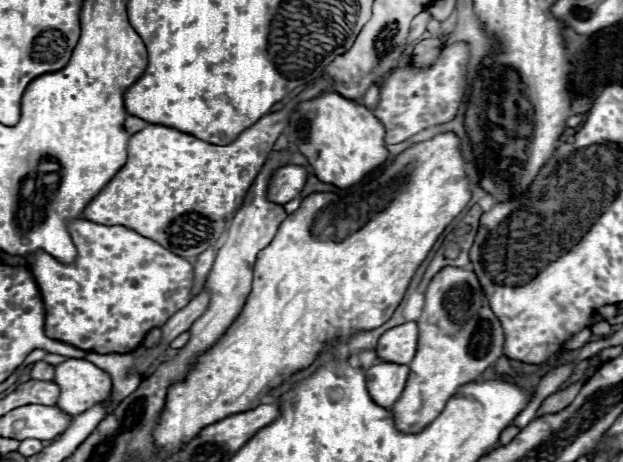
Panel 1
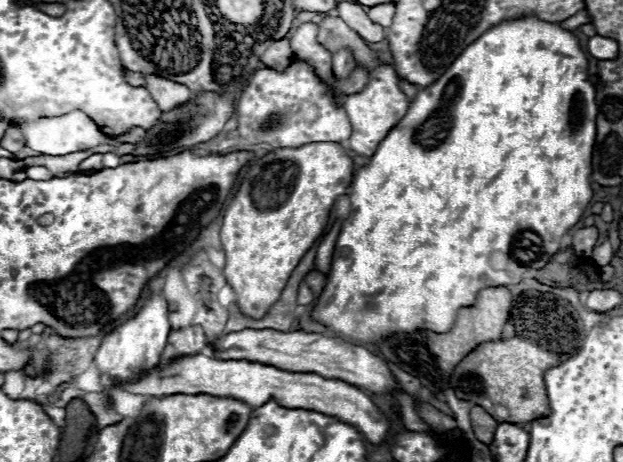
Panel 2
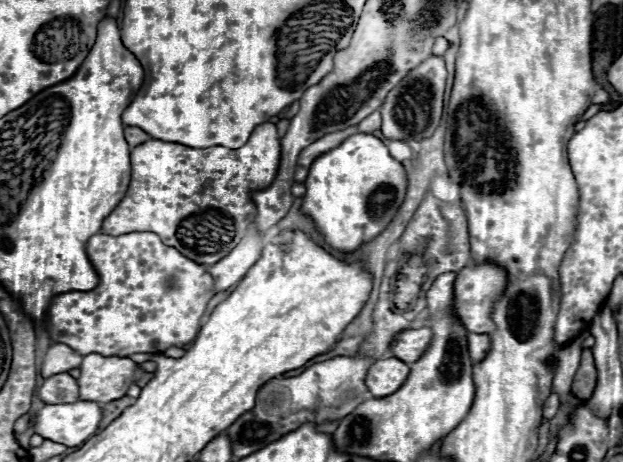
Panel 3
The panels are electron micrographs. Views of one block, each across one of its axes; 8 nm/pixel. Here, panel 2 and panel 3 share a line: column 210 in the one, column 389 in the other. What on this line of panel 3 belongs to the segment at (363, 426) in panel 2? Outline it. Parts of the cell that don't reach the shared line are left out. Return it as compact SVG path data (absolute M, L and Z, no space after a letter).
M398 358L376 360L366 374L366 386L374 394L374 398L390 396L404 384L408 372L410 366Z

